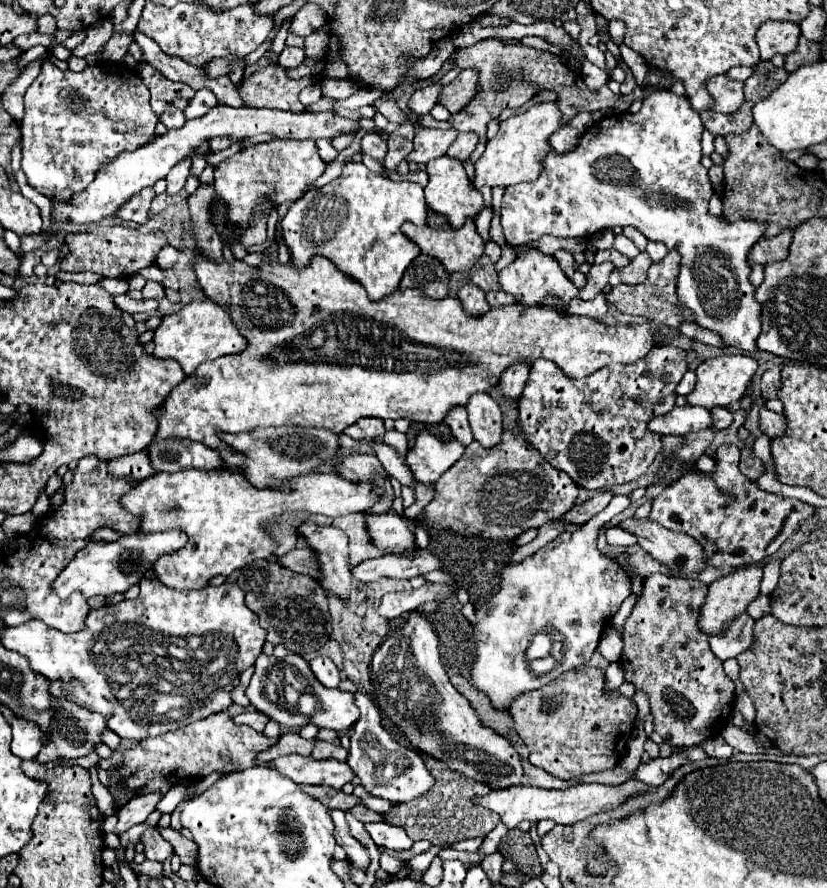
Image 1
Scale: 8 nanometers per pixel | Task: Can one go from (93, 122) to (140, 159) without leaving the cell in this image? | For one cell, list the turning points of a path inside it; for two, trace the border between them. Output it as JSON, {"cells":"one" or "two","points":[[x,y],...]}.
{"cells":"two","points":[[87,187],[94,180],[95,174],[102,165],[105,165],[110,159],[114,159],[122,151],[135,151],[138,147],[146,145],[155,136]]}

